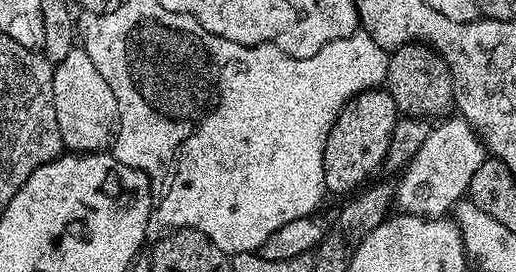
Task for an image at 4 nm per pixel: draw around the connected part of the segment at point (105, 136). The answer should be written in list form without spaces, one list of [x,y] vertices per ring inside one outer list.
[[[75,45],[57,60],[52,77],[52,93],[56,105],[56,125],[60,125],[60,137],[62,146],[70,153],[102,153],[113,144],[116,138],[118,126],[118,106],[116,105],[116,93],[104,77],[100,77],[100,69],[92,65],[92,57],[88,57],[85,47]]]

